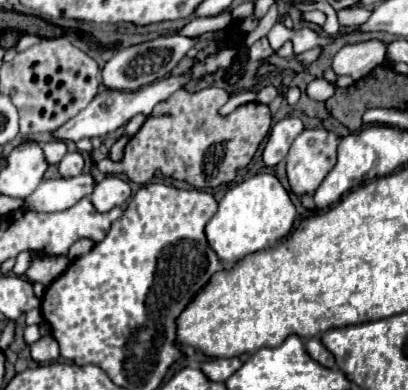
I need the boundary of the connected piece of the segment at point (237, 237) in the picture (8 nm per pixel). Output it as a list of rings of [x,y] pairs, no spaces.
[[[260,173],[228,189],[228,193],[218,203],[216,215],[206,225],[206,237],[216,255],[224,263],[234,265],[250,253],[274,247],[280,239],[284,239],[292,231],[294,219],[296,209],[294,203],[290,201],[288,191],[274,175]]]

